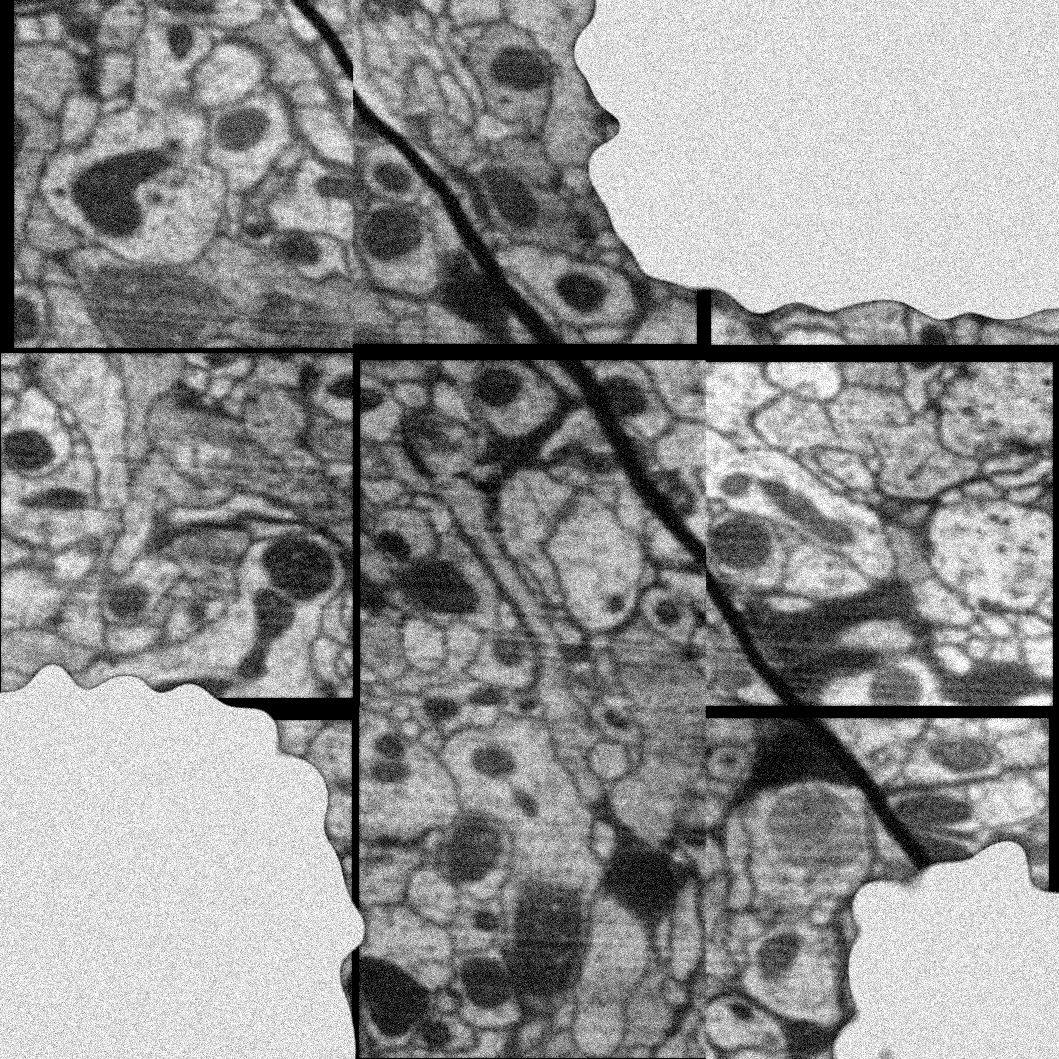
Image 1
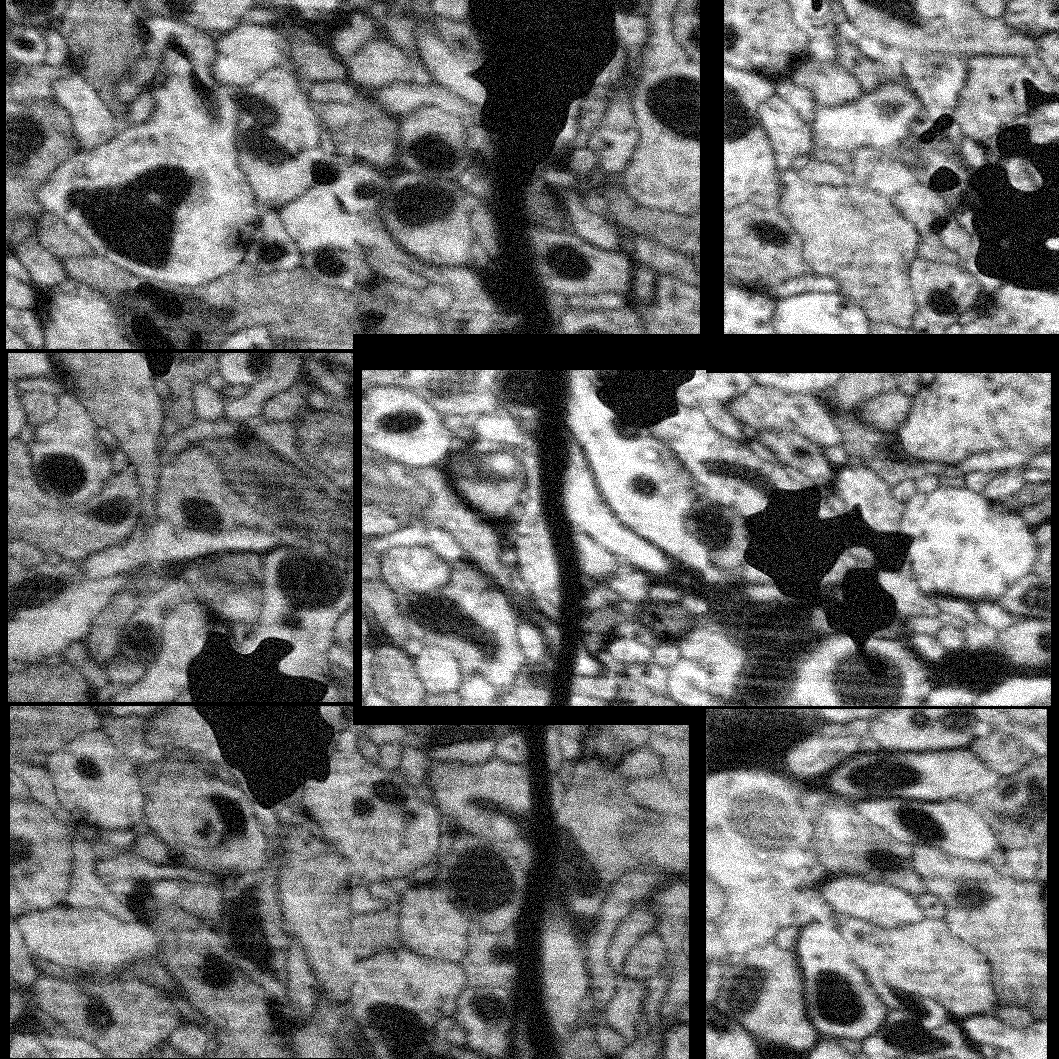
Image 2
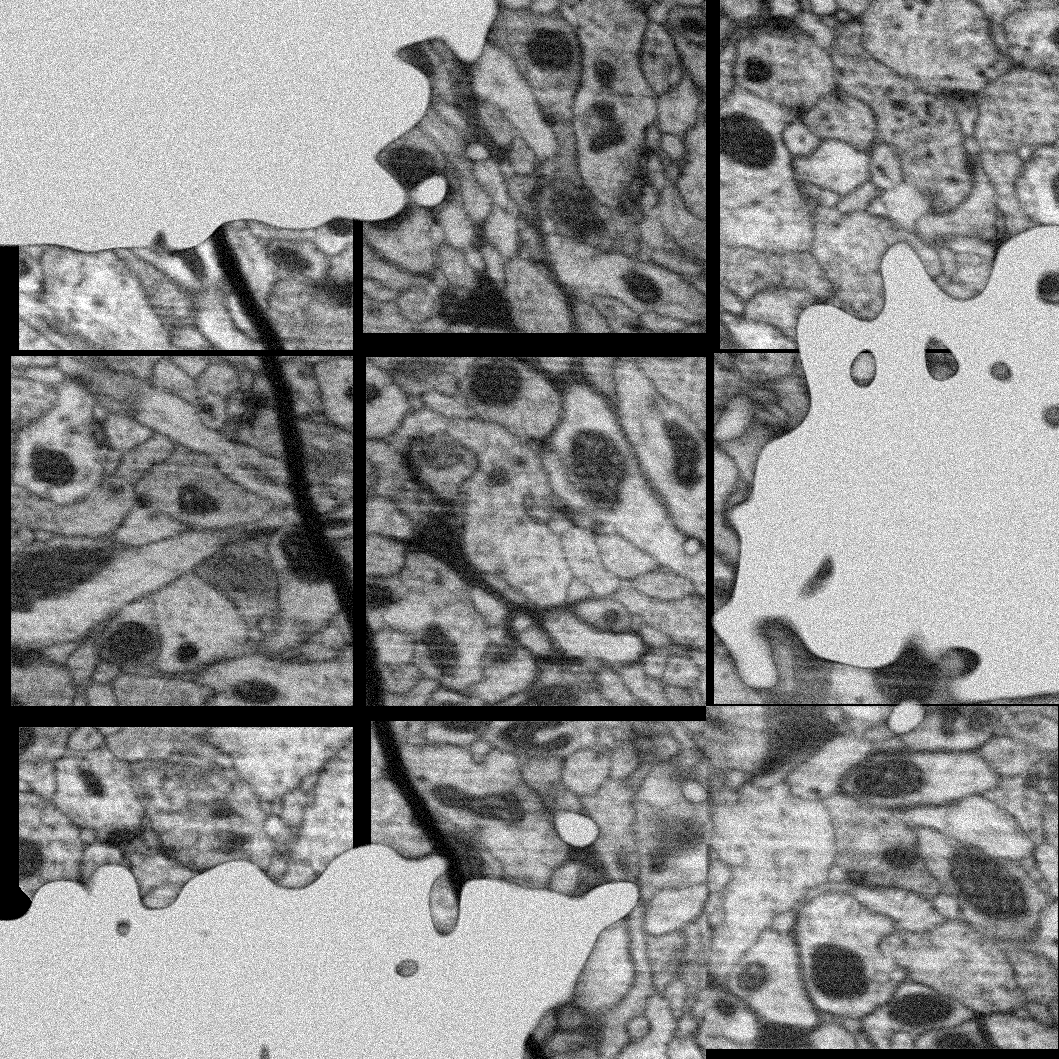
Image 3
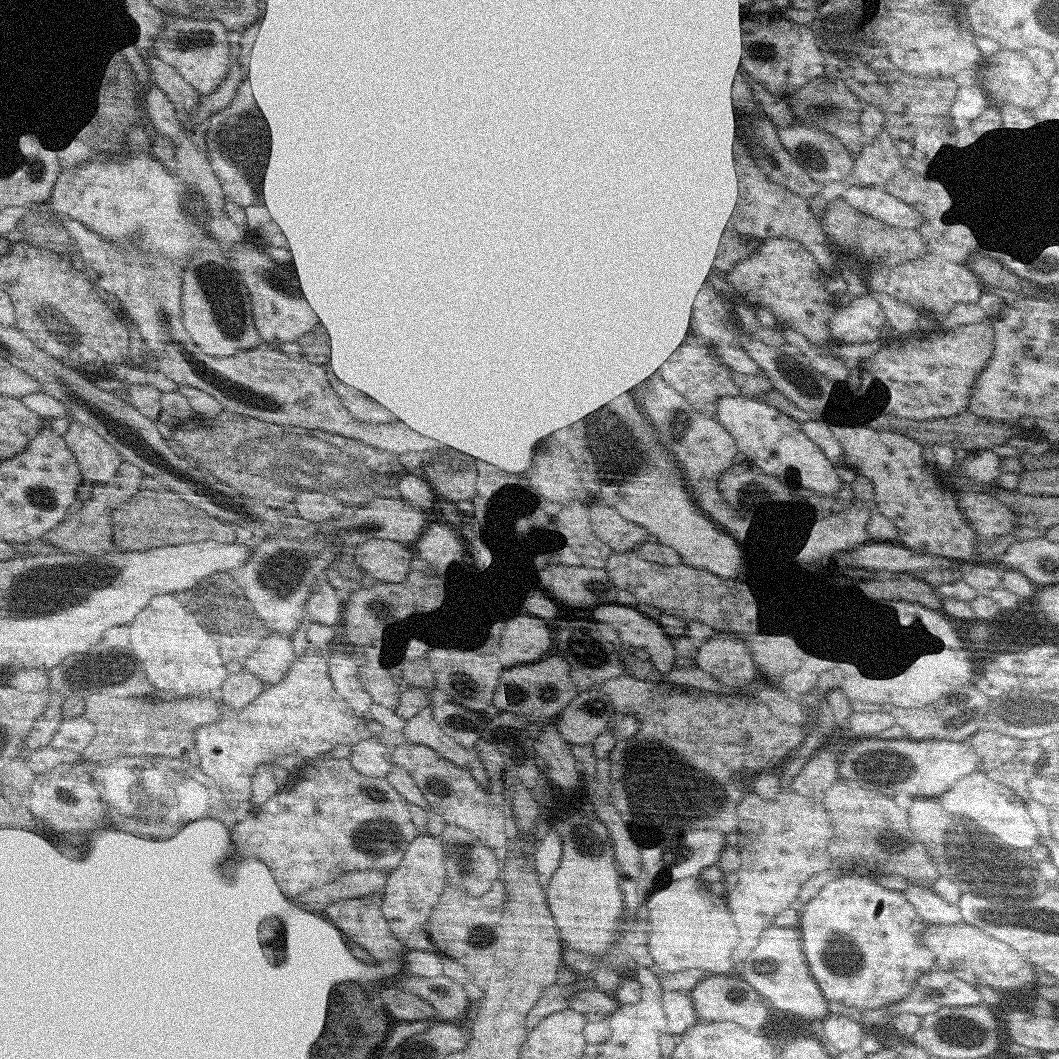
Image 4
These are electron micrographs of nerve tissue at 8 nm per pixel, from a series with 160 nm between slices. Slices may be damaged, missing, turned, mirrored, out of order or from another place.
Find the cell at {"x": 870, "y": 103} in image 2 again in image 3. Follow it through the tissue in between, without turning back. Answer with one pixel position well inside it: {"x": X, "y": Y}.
{"x": 836, "y": 165}

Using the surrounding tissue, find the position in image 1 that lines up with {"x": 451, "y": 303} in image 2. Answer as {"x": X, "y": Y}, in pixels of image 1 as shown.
{"x": 426, "y": 319}

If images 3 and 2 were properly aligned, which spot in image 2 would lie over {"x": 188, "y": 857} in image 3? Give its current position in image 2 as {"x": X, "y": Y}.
{"x": 185, "y": 854}

